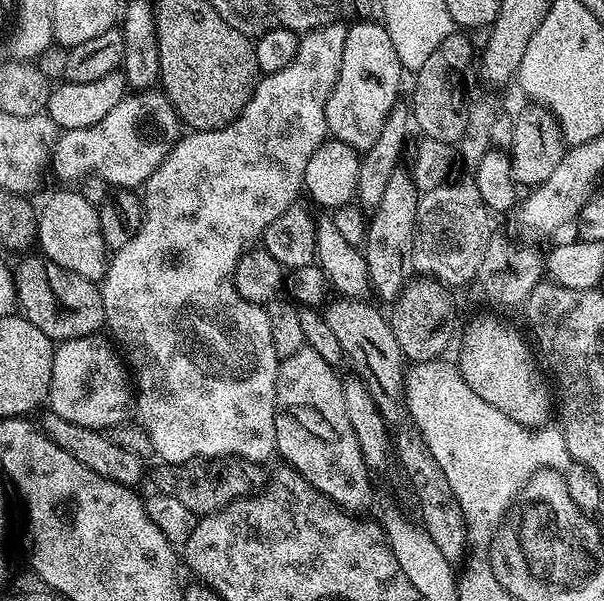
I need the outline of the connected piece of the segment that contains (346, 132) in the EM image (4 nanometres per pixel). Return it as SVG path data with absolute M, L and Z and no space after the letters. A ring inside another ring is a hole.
M378 20L352 24L345 35L341 71L325 107L328 134L357 151L373 147L373 143L377 143L377 135L381 135L381 127L385 127L389 111L400 100L399 84L403 76L405 70L397 59L387 28Z

